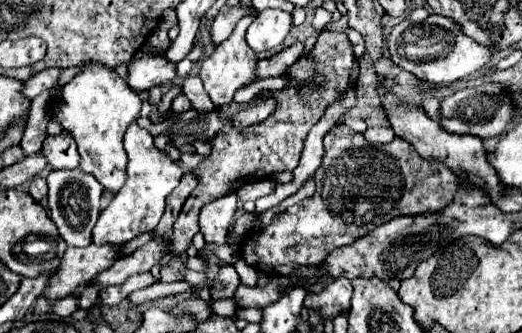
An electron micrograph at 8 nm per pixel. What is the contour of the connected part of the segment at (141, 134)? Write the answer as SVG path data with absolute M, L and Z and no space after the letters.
M132 123L124 135L124 149L128 153L128 181L110 201L110 205L100 213L98 225L94 227L96 245L124 245L140 233L152 233L166 209L166 197L174 191L182 177L178 163L172 161L166 151L160 151L154 145L154 137L136 123Z

